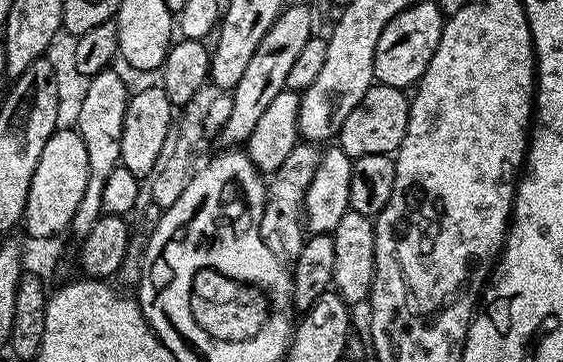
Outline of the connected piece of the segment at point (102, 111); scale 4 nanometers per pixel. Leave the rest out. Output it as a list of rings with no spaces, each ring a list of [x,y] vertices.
[[[109,67],[94,75],[88,82],[88,90],[80,101],[80,110],[76,113],[75,128],[78,130],[82,143],[86,143],[86,163],[90,163],[90,171],[86,179],[86,191],[82,200],[78,202],[78,211],[74,211],[74,219],[70,226],[70,233],[76,239],[90,235],[94,223],[104,213],[102,207],[102,190],[106,188],[106,179],[110,179],[110,171],[114,171],[120,164],[122,151],[122,127],[130,96],[130,88],[115,73],[115,68]]]

